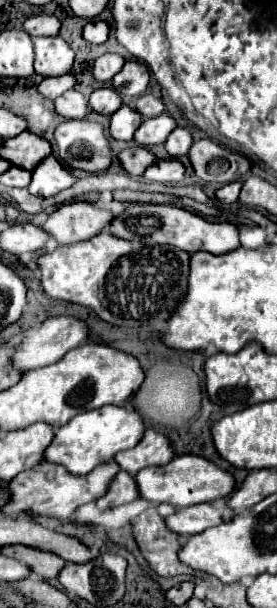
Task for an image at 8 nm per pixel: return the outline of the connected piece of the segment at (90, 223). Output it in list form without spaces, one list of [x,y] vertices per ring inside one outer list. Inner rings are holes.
[[[75,200],[57,208],[41,228],[51,234],[57,244],[71,244],[93,238],[107,228],[113,216],[111,210],[99,208],[95,202]]]

